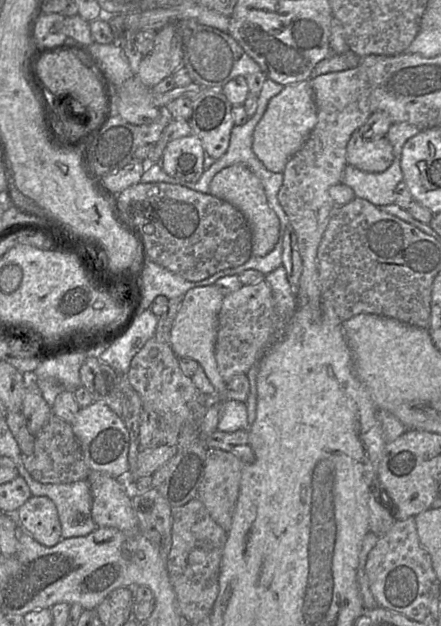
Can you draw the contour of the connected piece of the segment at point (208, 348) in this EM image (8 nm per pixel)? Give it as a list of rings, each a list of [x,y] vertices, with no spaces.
[[[214,285],[189,290],[184,296],[170,333],[170,345],[176,356],[179,359],[195,360],[205,372],[216,393],[222,393],[226,385],[219,373],[215,357],[219,313],[224,298]]]

